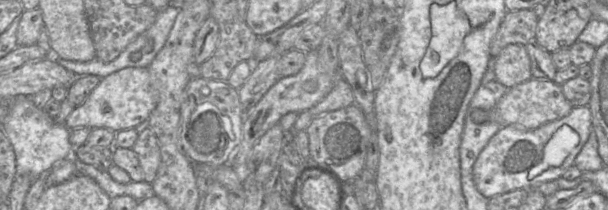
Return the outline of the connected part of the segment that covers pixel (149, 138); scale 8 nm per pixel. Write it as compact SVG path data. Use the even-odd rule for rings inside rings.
M146 128L139 133L132 149L138 156L144 173L144 181L152 183L161 161L160 147L154 131Z

